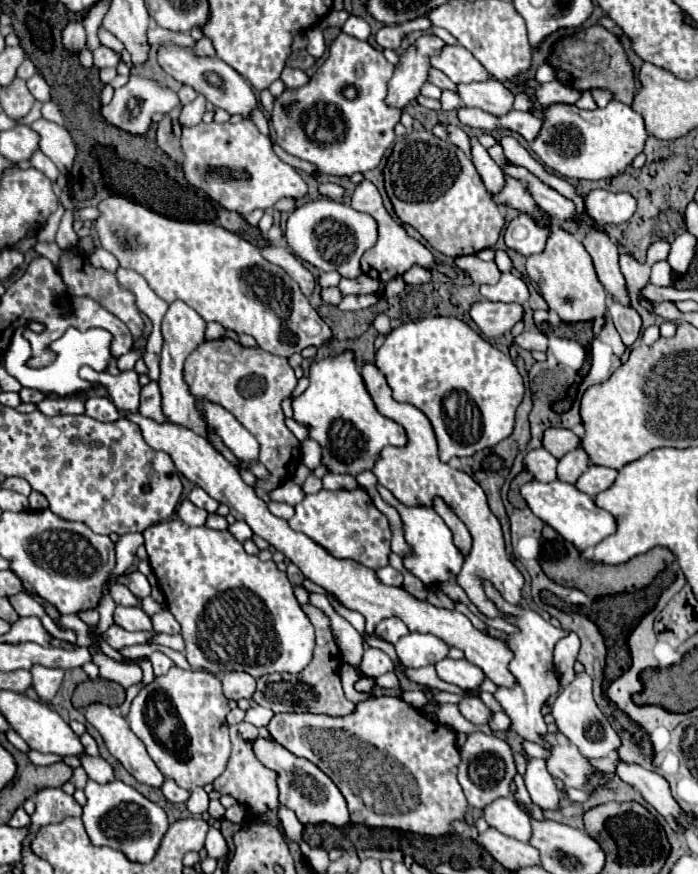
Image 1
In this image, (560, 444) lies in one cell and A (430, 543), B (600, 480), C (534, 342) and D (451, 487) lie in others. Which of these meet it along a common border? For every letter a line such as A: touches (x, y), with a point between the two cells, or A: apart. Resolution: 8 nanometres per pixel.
A: apart
B: apart
C: apart
D: apart

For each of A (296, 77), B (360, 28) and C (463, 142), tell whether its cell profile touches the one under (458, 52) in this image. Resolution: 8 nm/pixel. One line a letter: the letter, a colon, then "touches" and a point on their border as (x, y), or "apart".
A: apart
B: apart
C: apart

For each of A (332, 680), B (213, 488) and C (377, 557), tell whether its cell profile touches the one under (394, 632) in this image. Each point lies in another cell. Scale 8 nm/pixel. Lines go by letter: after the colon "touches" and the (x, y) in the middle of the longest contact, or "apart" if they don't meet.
A: apart
B: touches (390, 617)
C: apart

